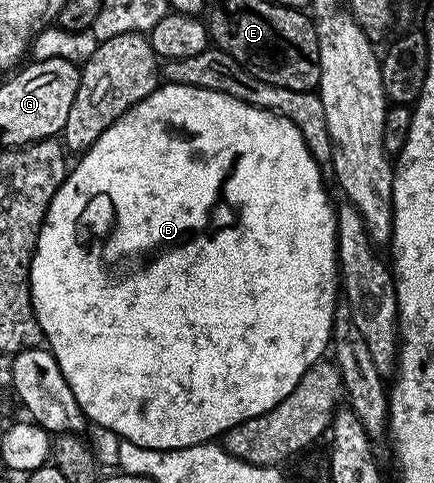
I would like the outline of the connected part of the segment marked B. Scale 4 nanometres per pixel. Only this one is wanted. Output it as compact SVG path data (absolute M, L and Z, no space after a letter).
M173 84L159 85L145 98L134 105L131 110L124 112L114 121L107 130L105 130L81 155L78 163L73 163L72 169L67 173L66 178L60 184L60 188L52 196L50 207L46 213L45 220L42 221L42 227L38 233L38 243L34 249L34 255L30 261L30 299L36 312L36 320L42 329L42 337L45 345L53 354L64 380L72 388L72 396L80 404L83 414L91 423L103 426L106 430L111 430L123 442L131 442L140 448L152 448L153 450L179 450L189 446L201 446L203 444L213 443L221 439L226 431L231 430L236 424L248 420L252 416L260 416L268 412L296 384L304 375L309 367L323 357L322 353L327 353L330 344L330 333L332 332L332 320L334 319L334 307L340 301L340 271L338 269L338 220L336 217L335 203L330 203L330 198L326 195L326 186L322 183L323 167L319 166L318 161L310 155L310 149L306 146L304 136L292 120L288 120L279 114L273 114L267 110L261 110L255 106L244 104L227 94L212 92L204 88L195 86L176 86Z

